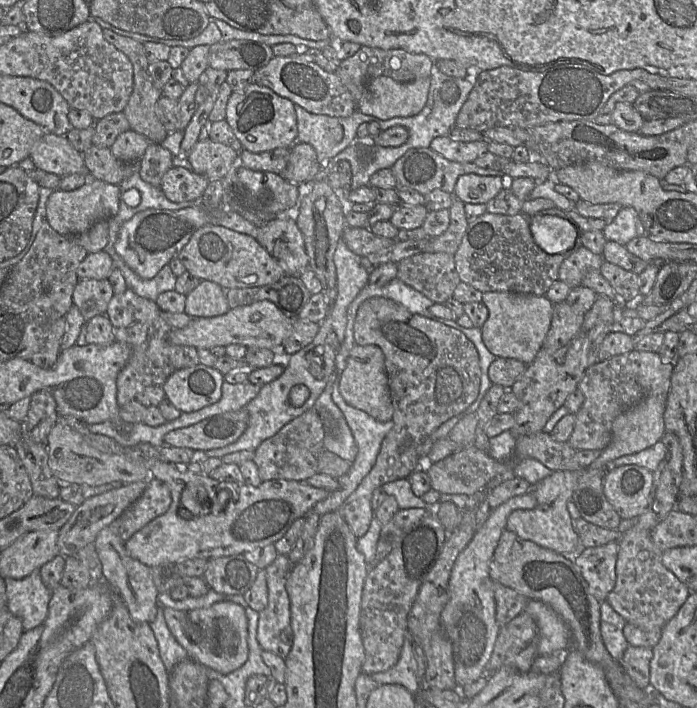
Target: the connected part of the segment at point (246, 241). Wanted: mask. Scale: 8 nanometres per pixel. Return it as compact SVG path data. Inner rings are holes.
M208 224L197 229L177 257L190 274L201 280L212 281L225 290L265 286L286 275L280 262L271 256L256 238L219 225Z

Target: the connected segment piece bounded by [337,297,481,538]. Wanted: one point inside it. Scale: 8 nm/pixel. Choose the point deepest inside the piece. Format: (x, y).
(433, 370)

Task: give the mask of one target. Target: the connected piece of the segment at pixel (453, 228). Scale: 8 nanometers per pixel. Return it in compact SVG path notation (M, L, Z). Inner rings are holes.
M454 195L449 213L450 223L447 230L430 241L426 247L426 252L444 252L452 255L457 252L466 232L468 222L464 211L464 203Z

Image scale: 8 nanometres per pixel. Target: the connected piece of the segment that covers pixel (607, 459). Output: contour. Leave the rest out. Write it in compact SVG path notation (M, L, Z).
M649 395L631 408L620 413L612 423L612 439L599 457L589 467L607 470L609 463L618 457L640 452L661 440L666 432L664 427L664 412L666 401L662 397Z

